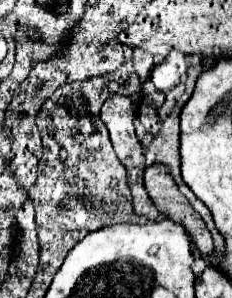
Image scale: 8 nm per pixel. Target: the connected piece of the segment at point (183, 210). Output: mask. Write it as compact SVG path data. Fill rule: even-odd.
M154 164L154 166L146 168L144 184L146 184L146 190L148 190L154 206L158 208L158 212L162 212L170 220L182 224L186 228L186 232L190 234L190 238L194 240L196 248L202 252L202 256L212 256L214 254L212 234L208 232L200 214L190 206L186 196L178 190L178 186L176 186L174 178L168 174L166 166Z

